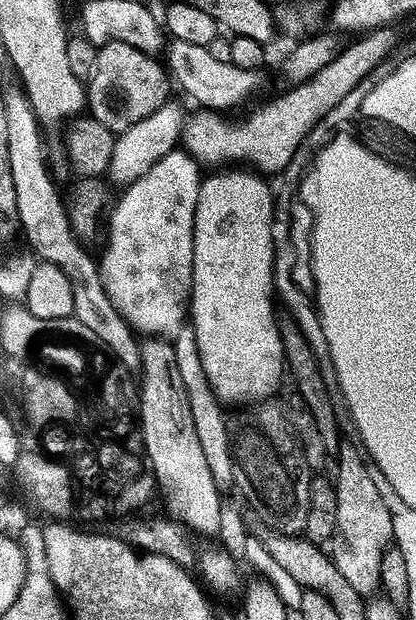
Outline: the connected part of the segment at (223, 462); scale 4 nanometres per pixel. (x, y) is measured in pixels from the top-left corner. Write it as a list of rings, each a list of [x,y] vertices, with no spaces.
[[[190,326],[180,327],[179,331],[174,333],[173,343],[181,382],[185,382],[185,394],[189,397],[189,410],[192,412],[197,439],[200,440],[201,450],[204,451],[214,482],[220,490],[225,490],[228,485],[234,483],[235,471],[232,464],[229,424],[226,417],[223,418],[224,405],[215,397],[213,386],[209,386],[209,378],[205,378],[205,366],[201,366],[201,354],[197,350],[197,338],[193,329]]]

